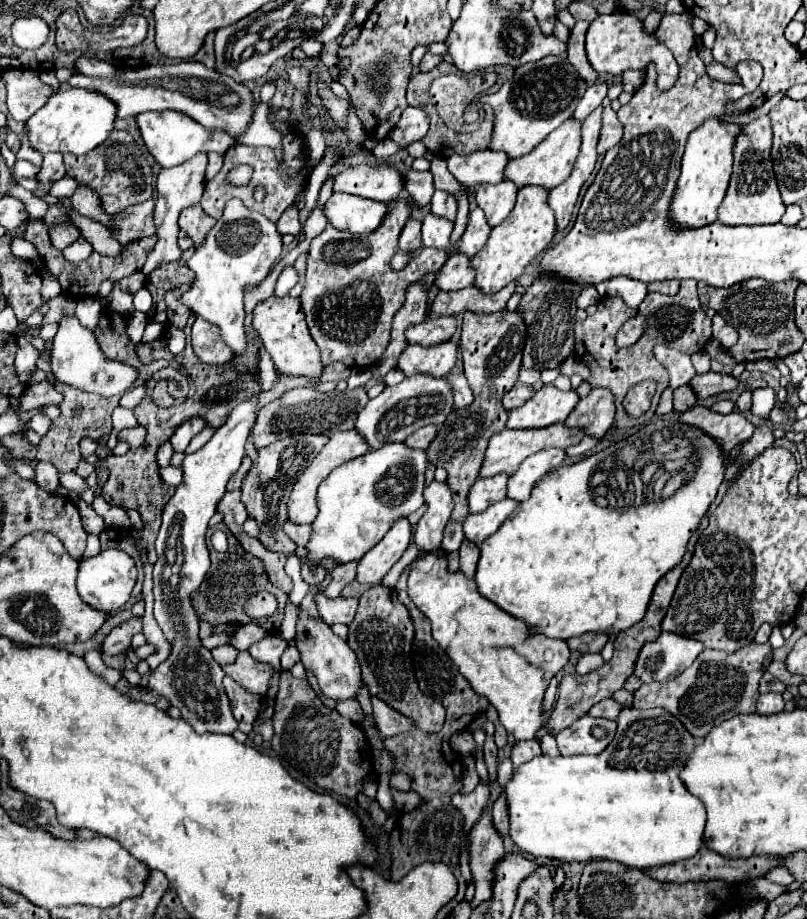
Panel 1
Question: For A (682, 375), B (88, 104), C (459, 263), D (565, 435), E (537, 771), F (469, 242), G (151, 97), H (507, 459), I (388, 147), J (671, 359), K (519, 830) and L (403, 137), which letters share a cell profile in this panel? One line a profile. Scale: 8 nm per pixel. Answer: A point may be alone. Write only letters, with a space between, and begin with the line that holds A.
A J
B
C
D H
E K
F
G
I
L

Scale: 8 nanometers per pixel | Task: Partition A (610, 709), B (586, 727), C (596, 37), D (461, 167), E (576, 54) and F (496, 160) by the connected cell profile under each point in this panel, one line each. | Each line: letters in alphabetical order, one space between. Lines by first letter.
A
B
C
D F
E

